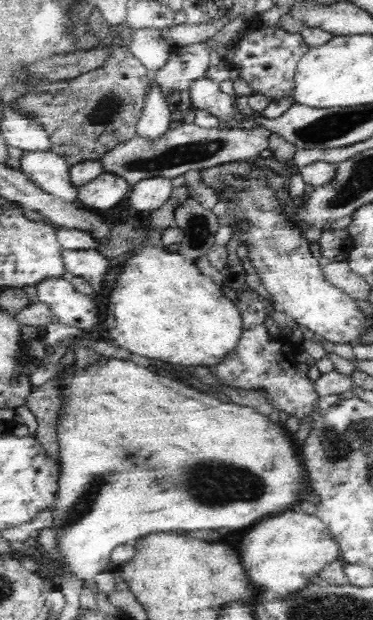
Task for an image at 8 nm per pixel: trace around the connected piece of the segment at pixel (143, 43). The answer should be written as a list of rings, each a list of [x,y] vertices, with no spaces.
[[[134,29],[130,33],[129,50],[149,70],[160,69],[171,52],[171,47],[158,29]]]

